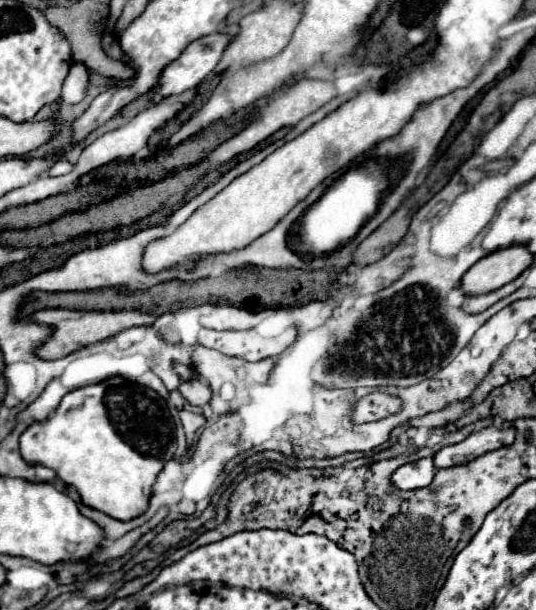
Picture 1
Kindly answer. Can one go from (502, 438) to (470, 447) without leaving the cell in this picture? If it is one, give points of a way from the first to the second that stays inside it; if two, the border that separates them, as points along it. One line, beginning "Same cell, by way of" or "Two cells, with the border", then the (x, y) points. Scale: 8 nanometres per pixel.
Same cell, by way of (485, 436)

